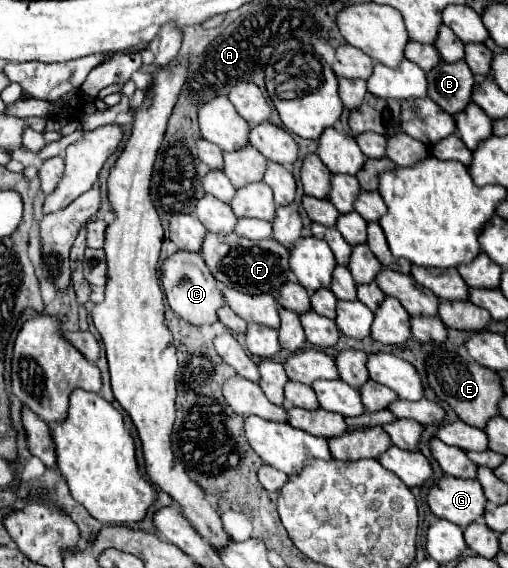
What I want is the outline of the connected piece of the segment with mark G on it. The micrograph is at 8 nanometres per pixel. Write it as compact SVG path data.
M448 474L430 486L426 500L432 514L458 524L460 528L472 524L486 508L486 496L476 480L462 480Z

